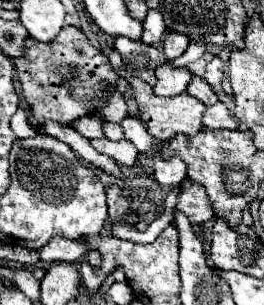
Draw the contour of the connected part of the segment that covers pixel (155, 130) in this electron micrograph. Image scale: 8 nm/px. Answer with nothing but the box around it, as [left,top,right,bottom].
[101,43,205,141]

